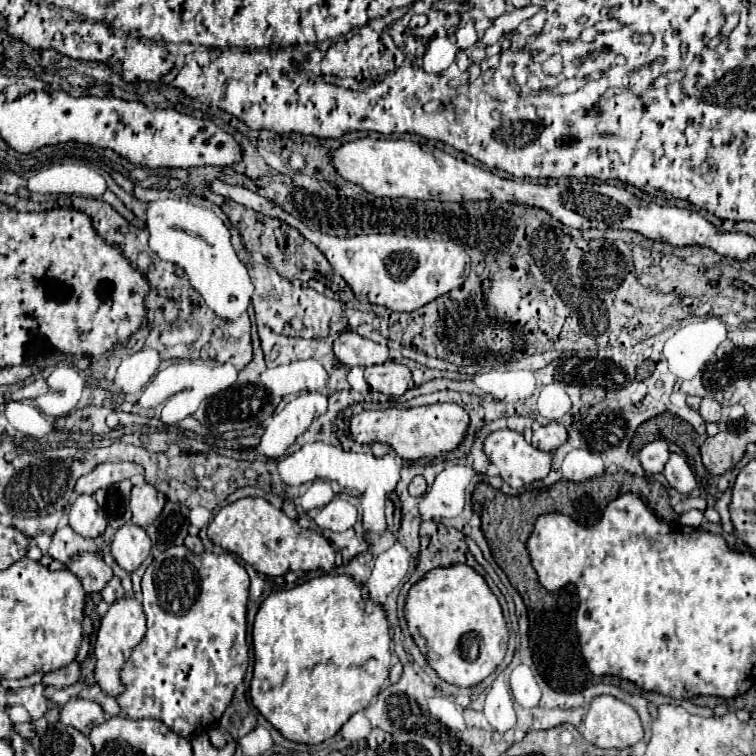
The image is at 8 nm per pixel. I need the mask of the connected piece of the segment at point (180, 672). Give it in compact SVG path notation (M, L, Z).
M184 545L166 549L154 559L142 577L144 613L148 617L148 633L134 649L122 669L126 691L116 699L122 713L130 719L158 719L176 735L190 739L194 733L208 731L218 725L224 709L232 701L234 689L242 683L248 667L246 645L246 603L250 579L246 569L230 553L194 555Z

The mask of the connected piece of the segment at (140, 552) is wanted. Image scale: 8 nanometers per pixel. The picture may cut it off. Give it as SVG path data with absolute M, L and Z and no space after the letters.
M134 523L122 525L112 539L110 553L116 565L120 565L124 571L136 571L142 565L142 561L150 555L148 533Z

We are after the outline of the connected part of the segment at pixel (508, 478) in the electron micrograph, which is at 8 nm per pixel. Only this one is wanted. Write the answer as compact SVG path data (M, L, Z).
M502 429L492 433L484 443L484 451L510 487L518 489L542 481L550 473L552 455L528 445L524 435L516 431Z

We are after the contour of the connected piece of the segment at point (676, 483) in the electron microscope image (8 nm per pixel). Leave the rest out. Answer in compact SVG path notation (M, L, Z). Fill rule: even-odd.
M672 453L666 467L664 467L664 477L670 487L674 487L678 493L690 493L696 489L696 479L692 469L688 467L686 459L682 455Z

